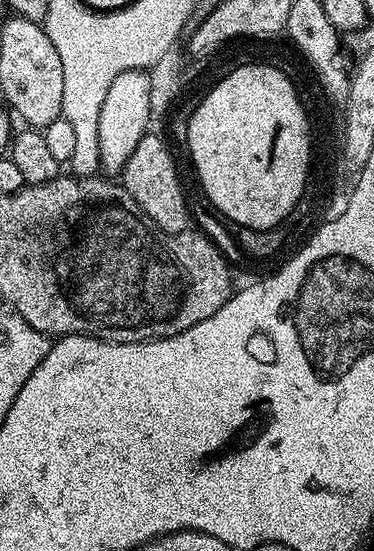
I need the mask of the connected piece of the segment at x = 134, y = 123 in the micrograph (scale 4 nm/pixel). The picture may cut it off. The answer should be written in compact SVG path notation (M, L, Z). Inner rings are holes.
M144 70L123 72L114 78L114 82L110 82L110 90L106 90L106 102L102 102L102 114L98 114L100 167L105 173L123 173L130 154L134 154L138 142L142 142L149 131L151 112L148 75Z

